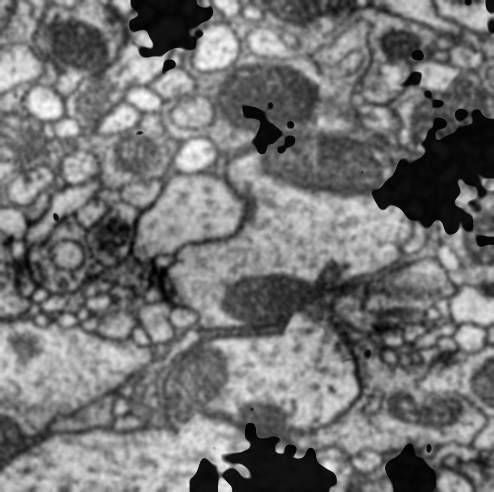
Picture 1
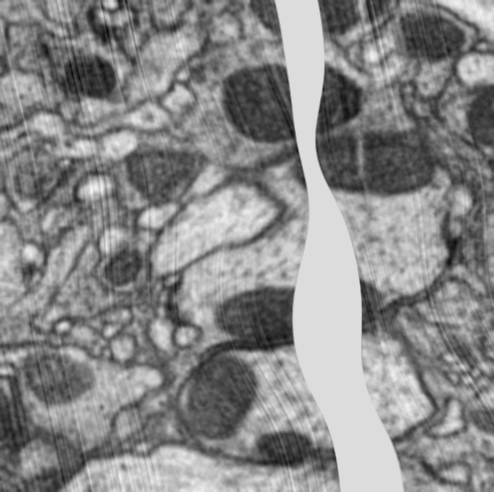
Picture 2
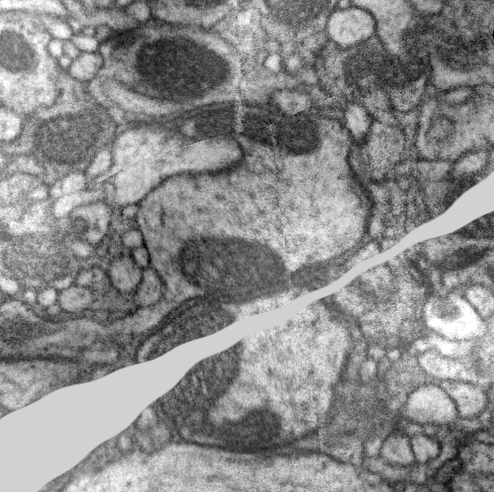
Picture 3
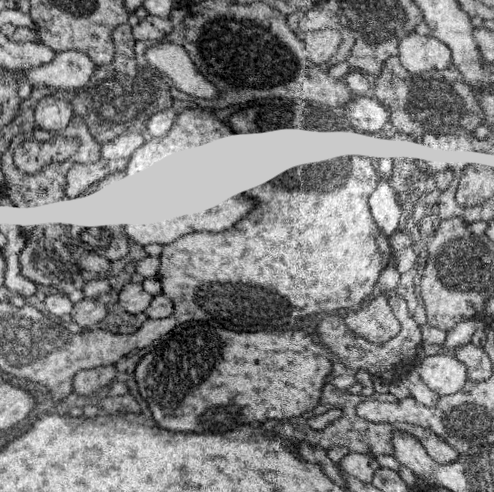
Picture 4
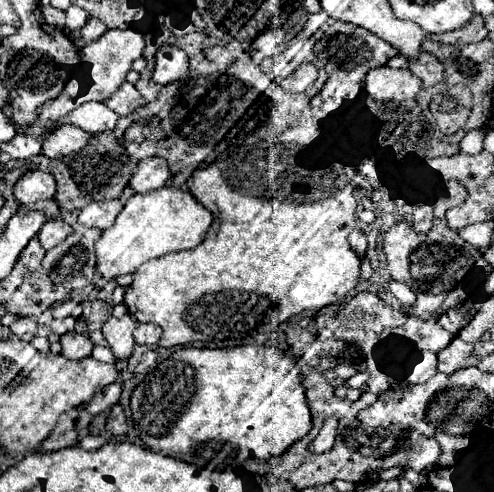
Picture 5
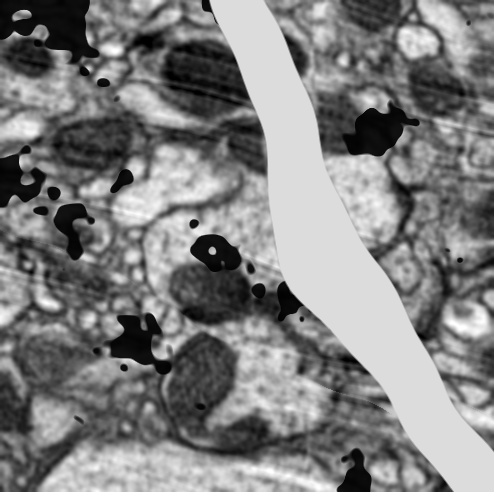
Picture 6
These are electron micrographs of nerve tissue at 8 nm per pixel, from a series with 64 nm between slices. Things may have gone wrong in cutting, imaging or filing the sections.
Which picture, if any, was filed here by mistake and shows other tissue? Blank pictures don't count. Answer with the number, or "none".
none

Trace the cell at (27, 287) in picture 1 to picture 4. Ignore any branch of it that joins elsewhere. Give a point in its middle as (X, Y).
(51, 263)

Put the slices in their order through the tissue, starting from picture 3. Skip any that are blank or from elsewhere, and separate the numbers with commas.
3, 6, 4, 2, 5, 1

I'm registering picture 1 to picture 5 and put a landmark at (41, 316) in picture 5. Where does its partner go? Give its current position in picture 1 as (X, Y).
(76, 295)

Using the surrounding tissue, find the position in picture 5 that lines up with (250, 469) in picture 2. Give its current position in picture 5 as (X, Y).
(181, 472)

